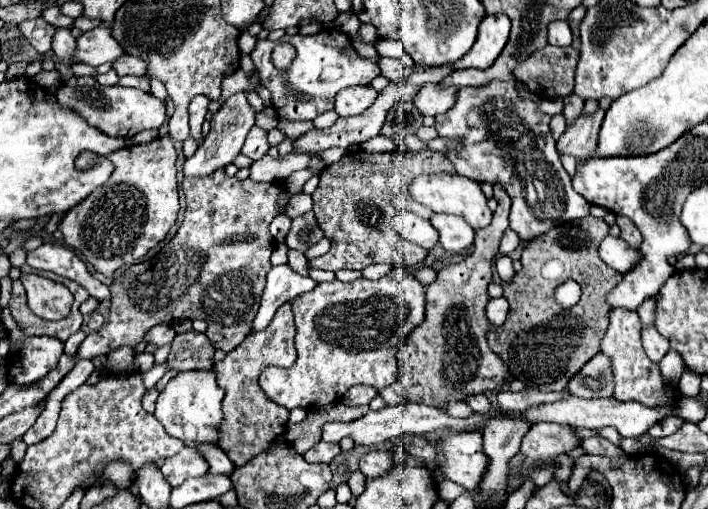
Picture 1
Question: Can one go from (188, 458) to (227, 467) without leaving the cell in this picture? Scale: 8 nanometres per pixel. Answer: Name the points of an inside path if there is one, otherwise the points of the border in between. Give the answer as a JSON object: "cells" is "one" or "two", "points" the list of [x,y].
{"cells":"two","points":[[195,447],[195,449],[204,457],[204,460],[207,460],[209,466],[209,473]]}

